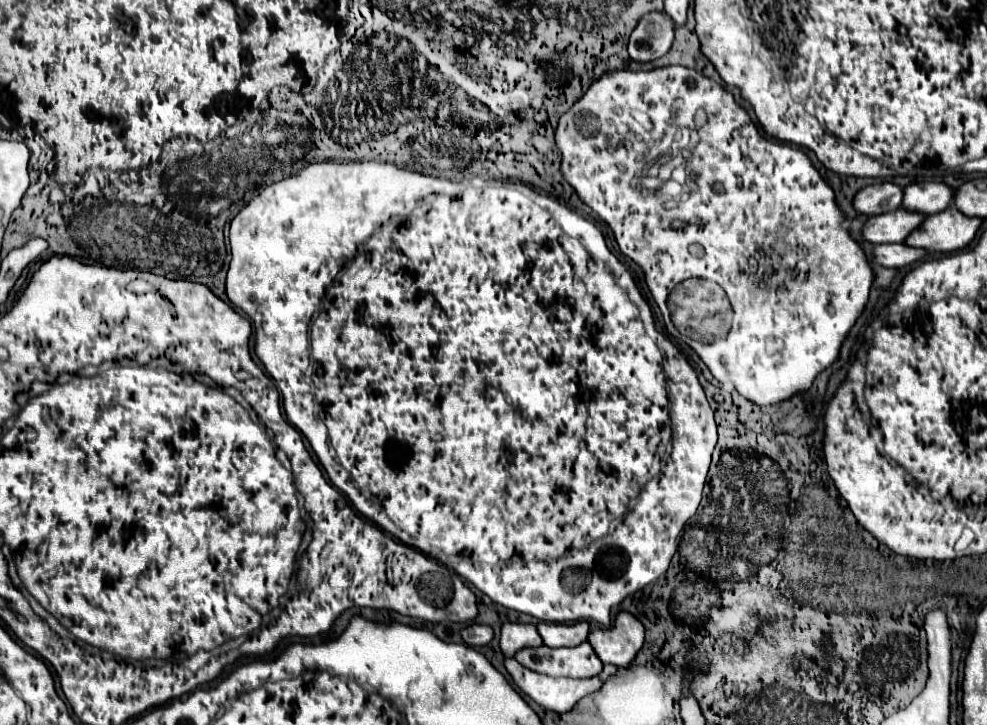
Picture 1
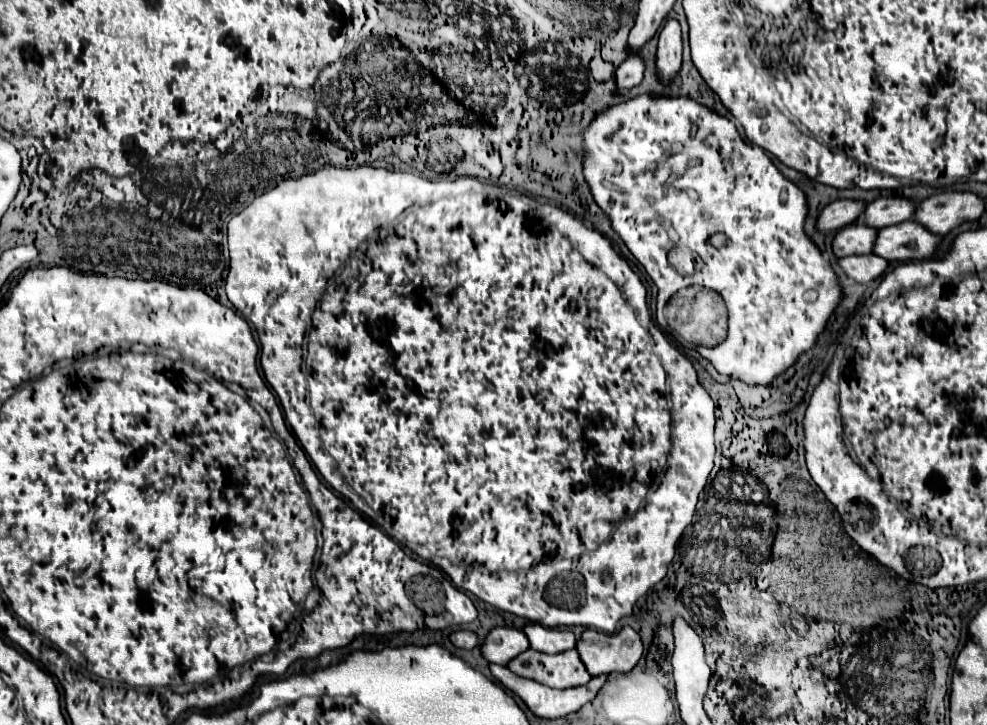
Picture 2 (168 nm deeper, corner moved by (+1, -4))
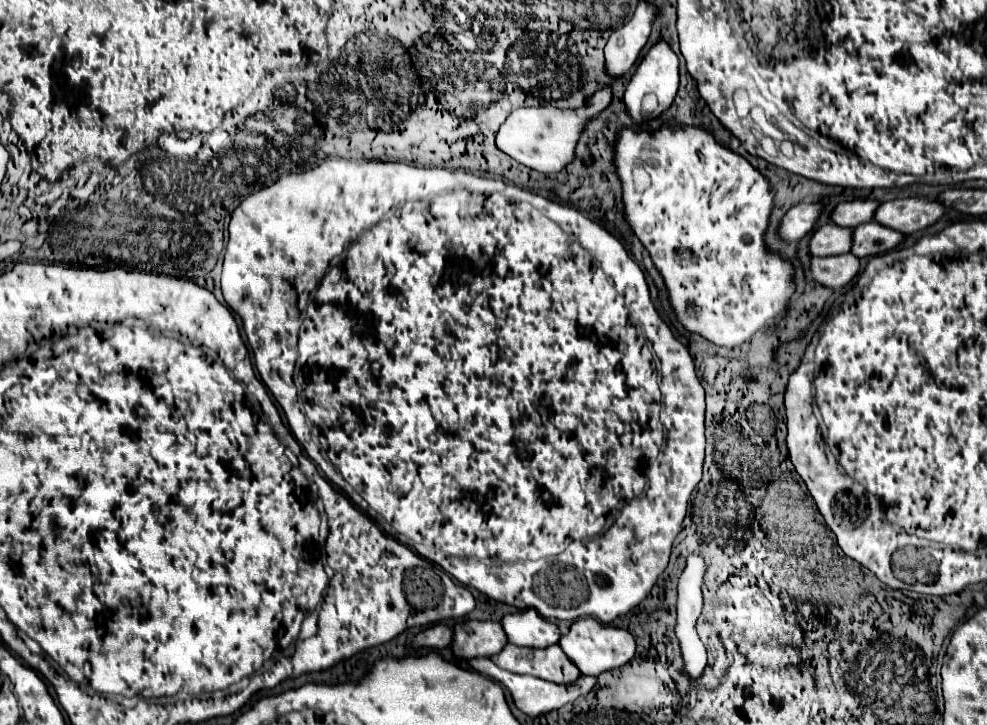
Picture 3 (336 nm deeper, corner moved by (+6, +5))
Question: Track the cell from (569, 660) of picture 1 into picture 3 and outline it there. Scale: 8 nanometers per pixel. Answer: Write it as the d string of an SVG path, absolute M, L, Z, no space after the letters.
M506 644L502 652L494 654L490 660L502 670L536 676L554 684L570 684L580 676L576 666L568 660L558 644L552 644L544 650Z

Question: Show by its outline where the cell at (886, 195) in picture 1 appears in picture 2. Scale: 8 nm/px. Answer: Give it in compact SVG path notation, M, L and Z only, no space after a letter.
M839 199L829 203L821 215L819 215L819 229L821 231L833 231L843 229L849 223L855 223L859 217L863 217L867 203L865 201L853 201L853 199Z

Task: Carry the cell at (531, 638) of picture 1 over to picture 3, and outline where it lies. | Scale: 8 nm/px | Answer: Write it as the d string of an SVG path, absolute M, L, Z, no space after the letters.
M464 620L452 626L452 652L462 660L472 660L478 656L494 656L508 644L502 628L498 622L478 622L478 620Z

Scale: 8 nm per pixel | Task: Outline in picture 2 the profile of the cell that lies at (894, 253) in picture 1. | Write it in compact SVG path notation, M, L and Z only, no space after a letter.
M875 253L871 255L851 255L845 259L839 259L839 269L847 273L851 279L857 283L869 283L885 273L889 267L889 261L883 257L877 257Z

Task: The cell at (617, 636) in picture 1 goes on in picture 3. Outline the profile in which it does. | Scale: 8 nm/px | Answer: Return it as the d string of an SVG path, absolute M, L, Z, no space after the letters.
M594 618L576 620L570 626L570 632L558 640L558 646L576 664L580 674L588 674L588 676L598 676L598 674L602 674L606 670L624 666L626 662L632 660L634 650L636 650L636 644L634 644L634 638L632 638L630 632L626 632L622 628L600 624Z

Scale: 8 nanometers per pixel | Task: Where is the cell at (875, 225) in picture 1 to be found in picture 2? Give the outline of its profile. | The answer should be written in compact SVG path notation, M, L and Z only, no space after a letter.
M861 223L847 225L835 235L833 251L835 251L837 257L873 253L877 233L879 233L879 229L873 229L869 225L861 225Z

